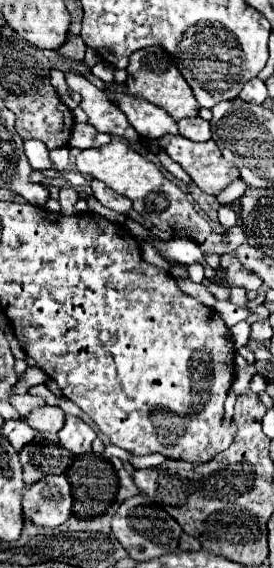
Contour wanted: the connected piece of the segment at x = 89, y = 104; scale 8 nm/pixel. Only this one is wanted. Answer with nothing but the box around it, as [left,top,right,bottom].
[66,73,142,143]

